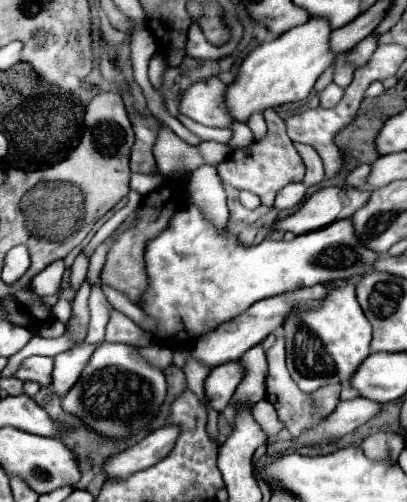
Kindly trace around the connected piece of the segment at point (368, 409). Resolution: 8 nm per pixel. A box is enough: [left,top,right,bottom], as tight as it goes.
[266,397,380,455]

